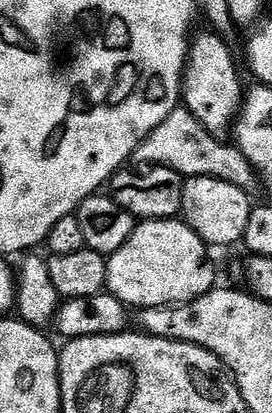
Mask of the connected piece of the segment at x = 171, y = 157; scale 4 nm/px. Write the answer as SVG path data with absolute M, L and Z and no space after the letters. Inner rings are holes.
M187 109L169 114L154 131L137 147L136 162L147 163L150 168L166 167L184 177L206 175L222 179L236 187L252 188L255 172L247 157L232 142L222 141L212 135Z

